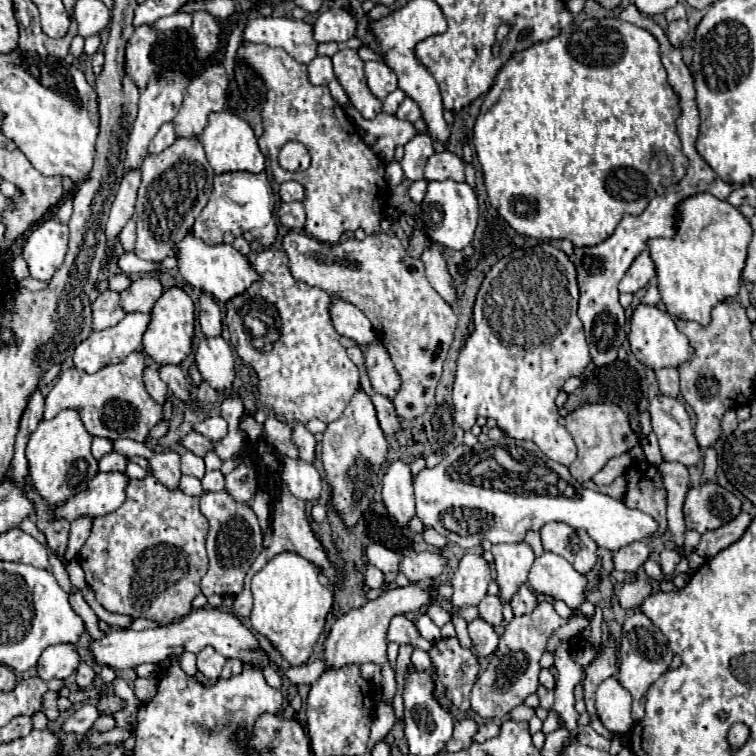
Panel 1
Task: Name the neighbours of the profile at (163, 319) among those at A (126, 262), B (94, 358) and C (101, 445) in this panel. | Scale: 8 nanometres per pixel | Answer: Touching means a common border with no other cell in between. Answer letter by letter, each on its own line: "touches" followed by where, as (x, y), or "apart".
A: apart
B: touches (145, 330)
C: apart

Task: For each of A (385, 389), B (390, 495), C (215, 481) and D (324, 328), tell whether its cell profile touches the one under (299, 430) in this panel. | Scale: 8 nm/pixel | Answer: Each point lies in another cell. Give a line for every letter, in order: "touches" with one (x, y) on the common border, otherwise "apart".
A: apart
B: apart
C: apart
D: touches (291, 436)

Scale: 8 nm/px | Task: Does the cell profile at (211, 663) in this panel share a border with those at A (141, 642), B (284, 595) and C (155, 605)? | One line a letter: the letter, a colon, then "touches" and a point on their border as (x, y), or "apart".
A: touches (213, 649)
B: apart
C: apart

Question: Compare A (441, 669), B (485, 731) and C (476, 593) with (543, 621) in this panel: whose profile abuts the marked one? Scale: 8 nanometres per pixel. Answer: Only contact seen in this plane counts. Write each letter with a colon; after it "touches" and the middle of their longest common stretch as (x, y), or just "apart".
A: touches (470, 691)
B: touches (489, 720)
C: apart

